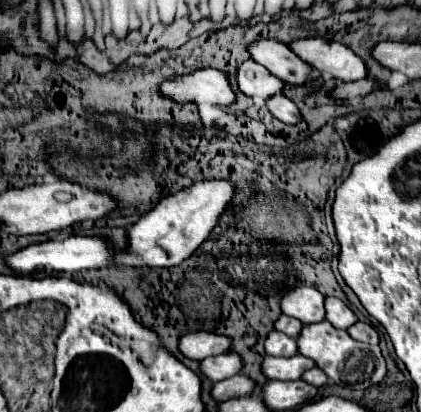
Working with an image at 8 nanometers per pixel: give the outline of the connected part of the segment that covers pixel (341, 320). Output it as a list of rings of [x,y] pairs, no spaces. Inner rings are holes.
[[[337,297],[325,299],[325,311],[327,311],[327,321],[331,321],[337,329],[349,329],[353,323],[357,323],[357,315]]]

